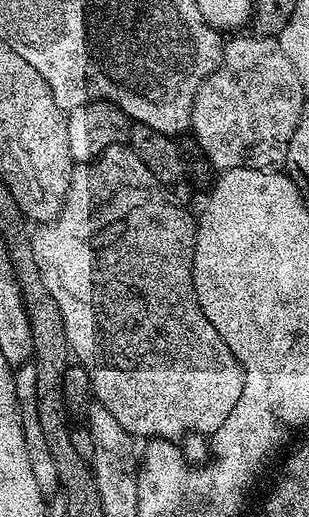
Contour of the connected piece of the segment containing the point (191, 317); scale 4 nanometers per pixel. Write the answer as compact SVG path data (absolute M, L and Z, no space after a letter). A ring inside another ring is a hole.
M124 143L111 145L96 160L77 164L73 168L68 196L64 199L60 214L53 221L37 224L30 233L34 263L38 263L38 271L42 271L42 279L50 290L50 295L54 295L54 303L58 303L58 311L62 311L62 323L66 327L71 356L87 371L88 381L92 384L91 396L102 407L106 407L106 411L110 411L110 415L114 415L114 419L118 419L118 423L122 423L122 427L126 427L126 431L137 439L180 439L190 433L216 433L218 427L226 423L226 415L234 411L244 386L244 368L240 366L234 351L226 347L226 339L218 335L214 323L206 319L194 291L192 264L197 218L191 217L182 206L175 205L164 193L167 193L165 186L160 184L150 166L142 163L142 159L131 147Z

